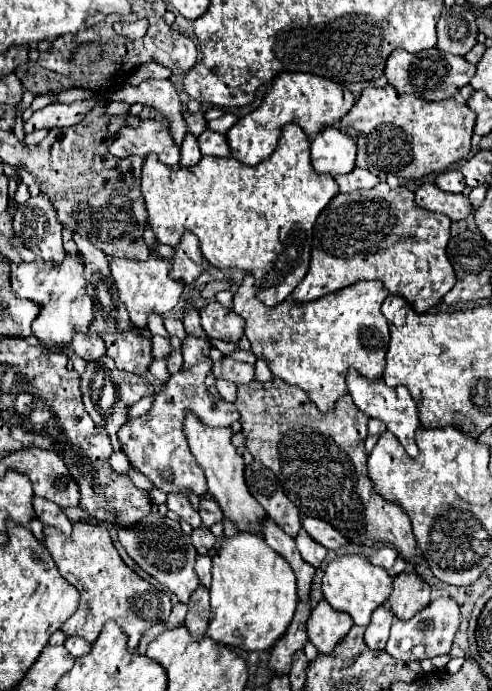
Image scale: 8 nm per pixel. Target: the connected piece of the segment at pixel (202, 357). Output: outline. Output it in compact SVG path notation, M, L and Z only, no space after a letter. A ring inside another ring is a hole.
M186 335L182 339L182 355L184 355L184 365L178 373L170 375L168 383L162 387L160 393L154 395L154 403L148 413L144 413L138 419L126 421L122 425L118 437L122 443L122 451L126 453L130 465L150 477L154 487L162 489L164 493L184 493L192 489L196 495L206 493L206 477L200 465L196 463L194 455L188 449L188 441L182 433L182 419L186 411L194 411L206 425L212 427L230 427L234 421L240 419L240 413L236 407L224 399L218 399L208 393L206 389L206 375L210 373L212 359L210 359L210 341L206 337L190 337ZM164 469L172 471L172 481L166 481L162 477Z

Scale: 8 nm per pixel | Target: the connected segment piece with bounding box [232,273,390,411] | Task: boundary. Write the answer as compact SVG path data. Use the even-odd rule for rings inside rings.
M244 277L234 293L232 311L246 321L244 335L252 343L252 353L268 361L270 371L290 385L298 385L316 403L320 411L334 409L338 397L346 395L346 371L354 367L364 377L380 377L384 373L384 357L388 351L388 323L380 305L388 297L382 281L356 281L322 301L298 305L286 299L282 305L262 305L254 295L254 277Z

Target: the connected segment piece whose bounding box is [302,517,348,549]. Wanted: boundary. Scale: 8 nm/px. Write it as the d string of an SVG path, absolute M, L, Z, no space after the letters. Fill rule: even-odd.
M306 517L302 521L302 527L306 529L306 533L322 543L326 549L340 549L342 545L346 545L346 537L342 537L342 533L338 533L338 529L334 529L330 523L322 521L322 519L314 519L314 517Z

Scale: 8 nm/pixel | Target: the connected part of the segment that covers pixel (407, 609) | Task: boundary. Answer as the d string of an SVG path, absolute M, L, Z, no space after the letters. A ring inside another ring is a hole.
M414 571L396 575L390 595L392 613L400 619L410 619L430 603L430 591L432 587Z

